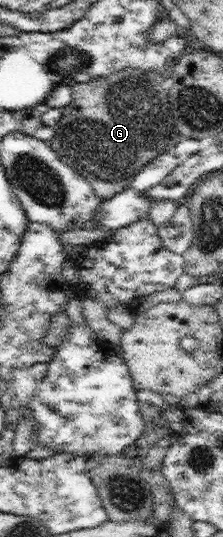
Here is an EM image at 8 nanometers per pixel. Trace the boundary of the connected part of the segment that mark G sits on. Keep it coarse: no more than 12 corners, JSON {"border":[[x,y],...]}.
{"border":[[160,73],[72,85],[50,147],[99,200],[181,135]]}

